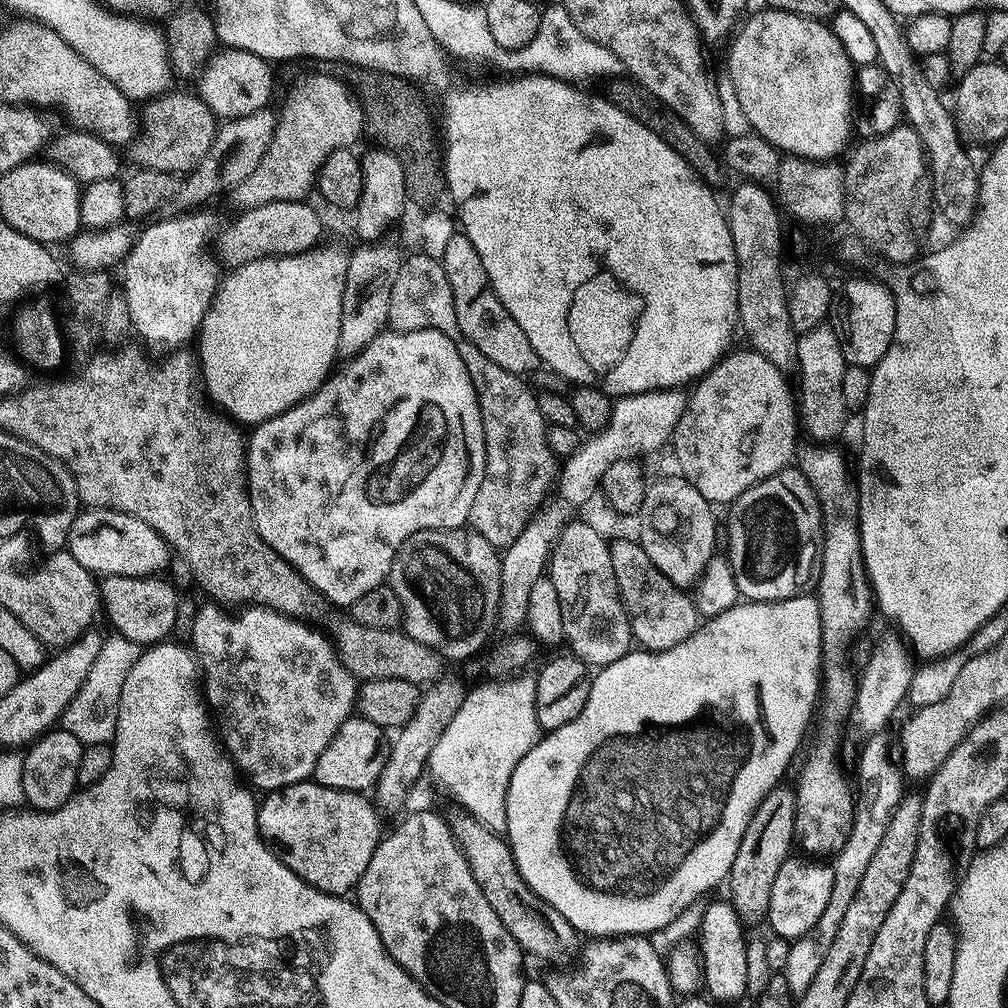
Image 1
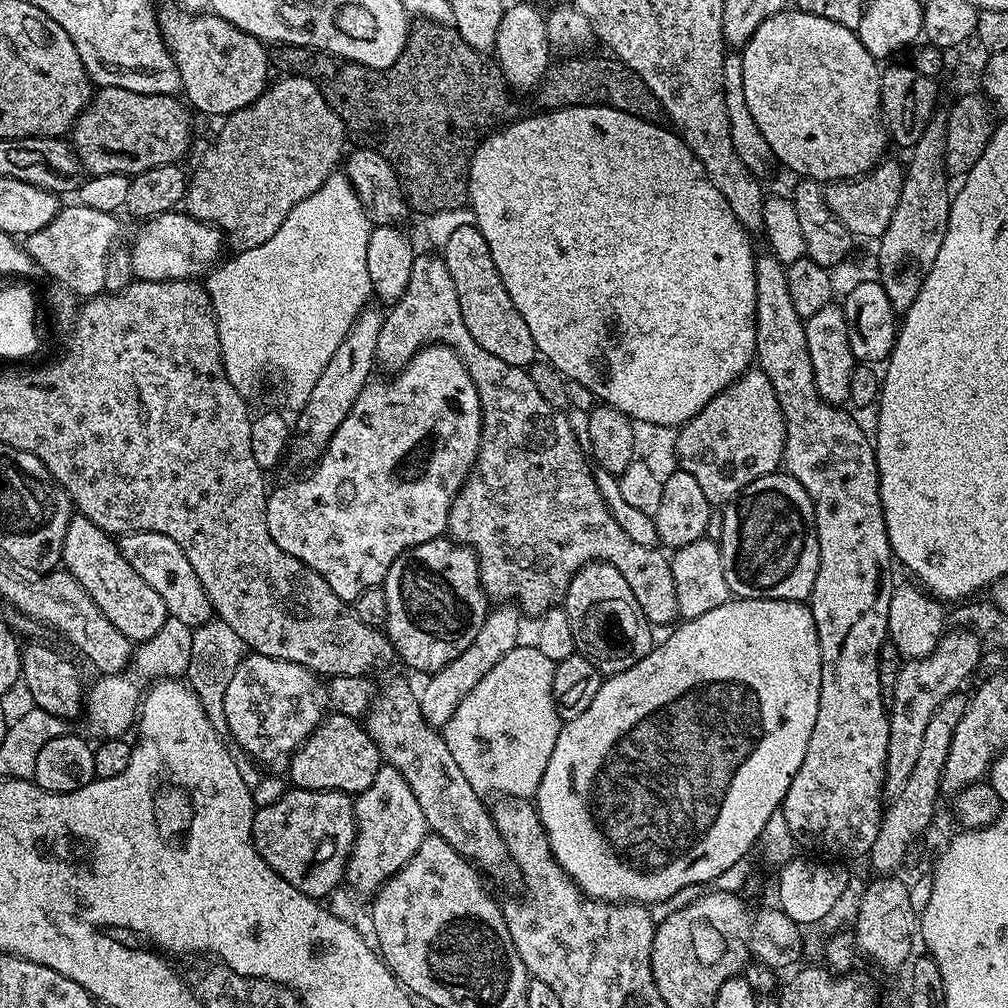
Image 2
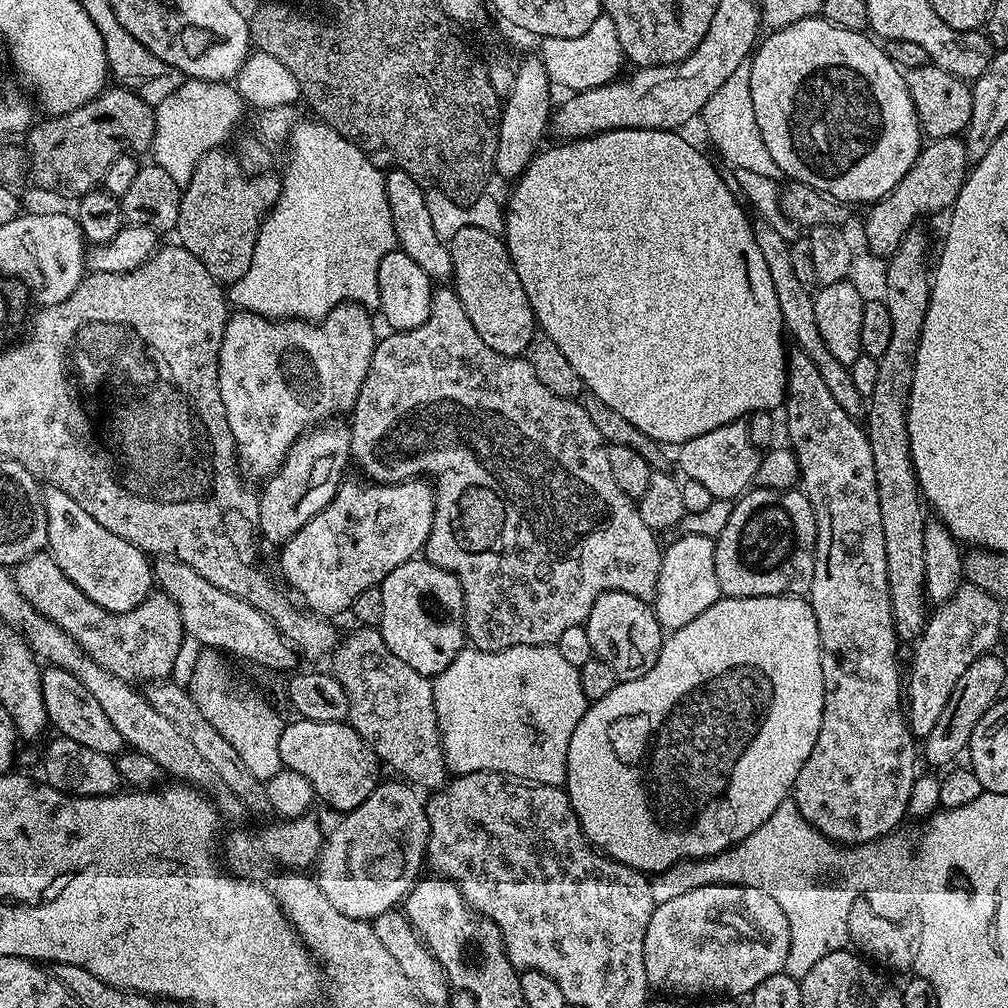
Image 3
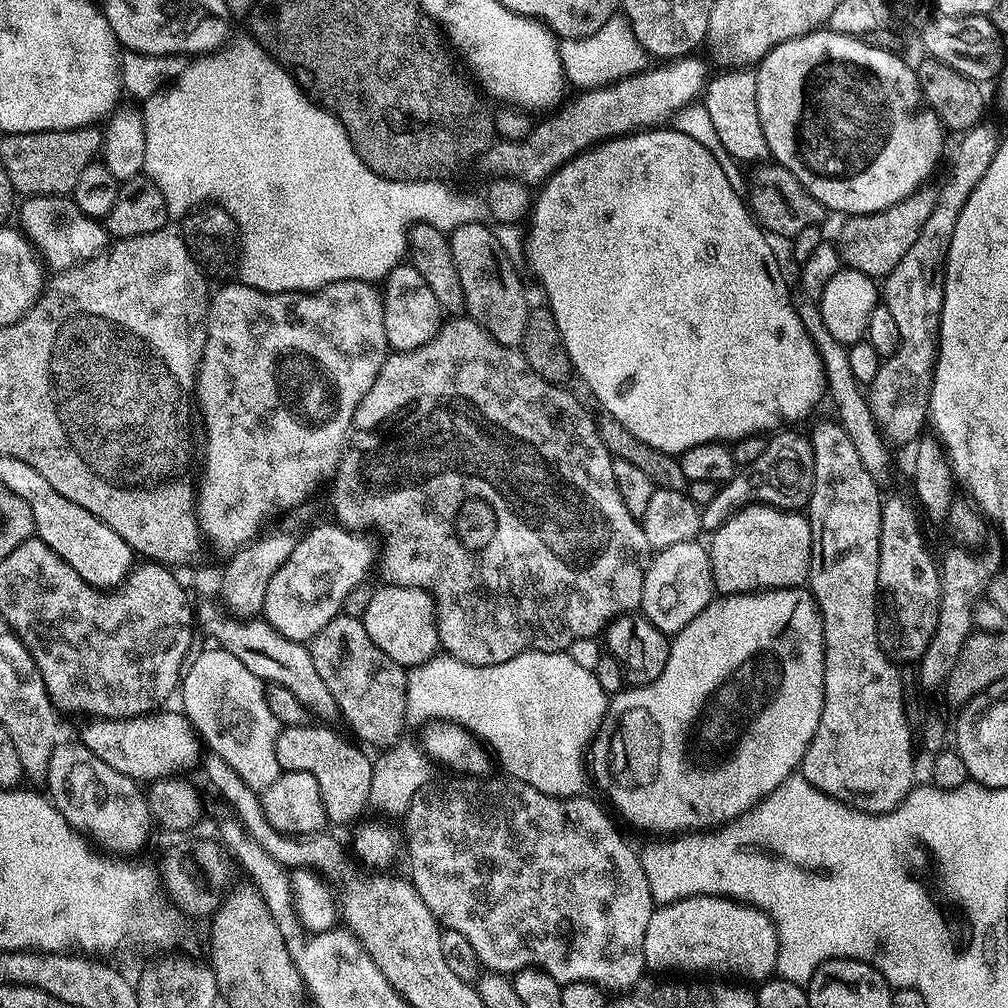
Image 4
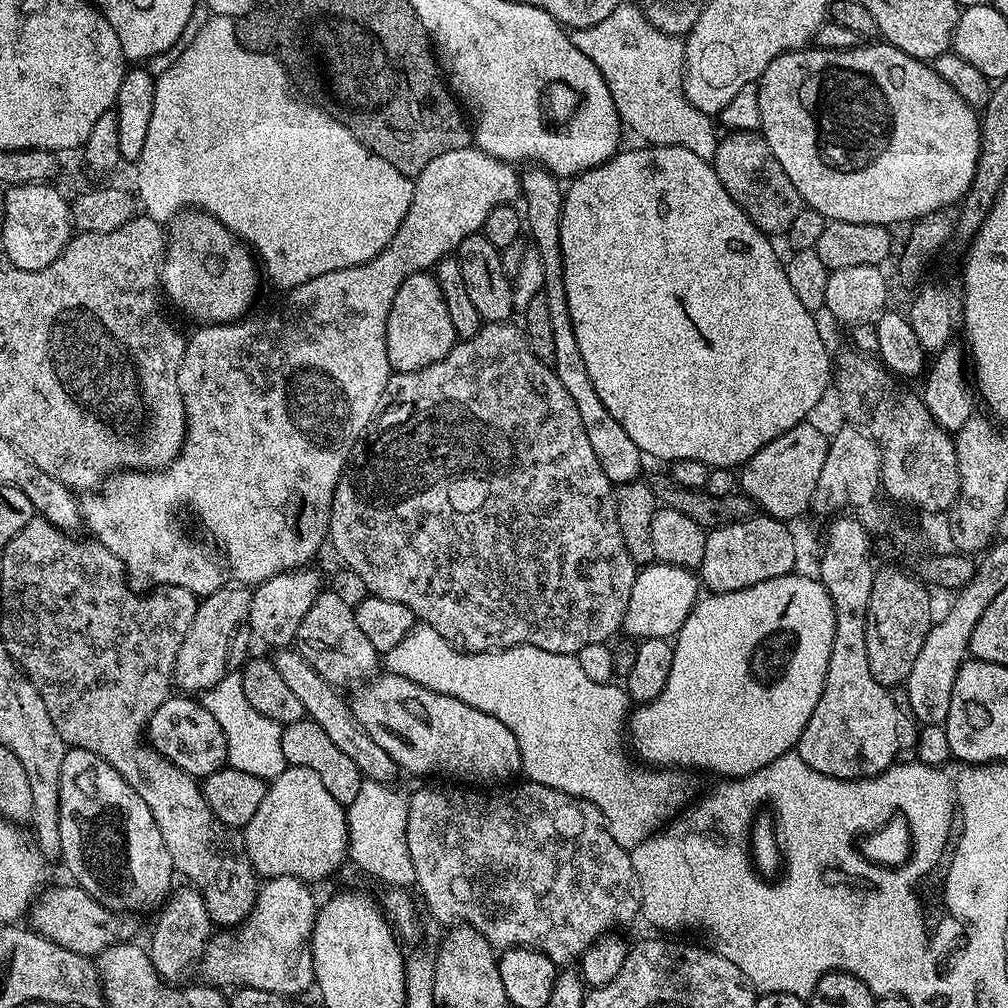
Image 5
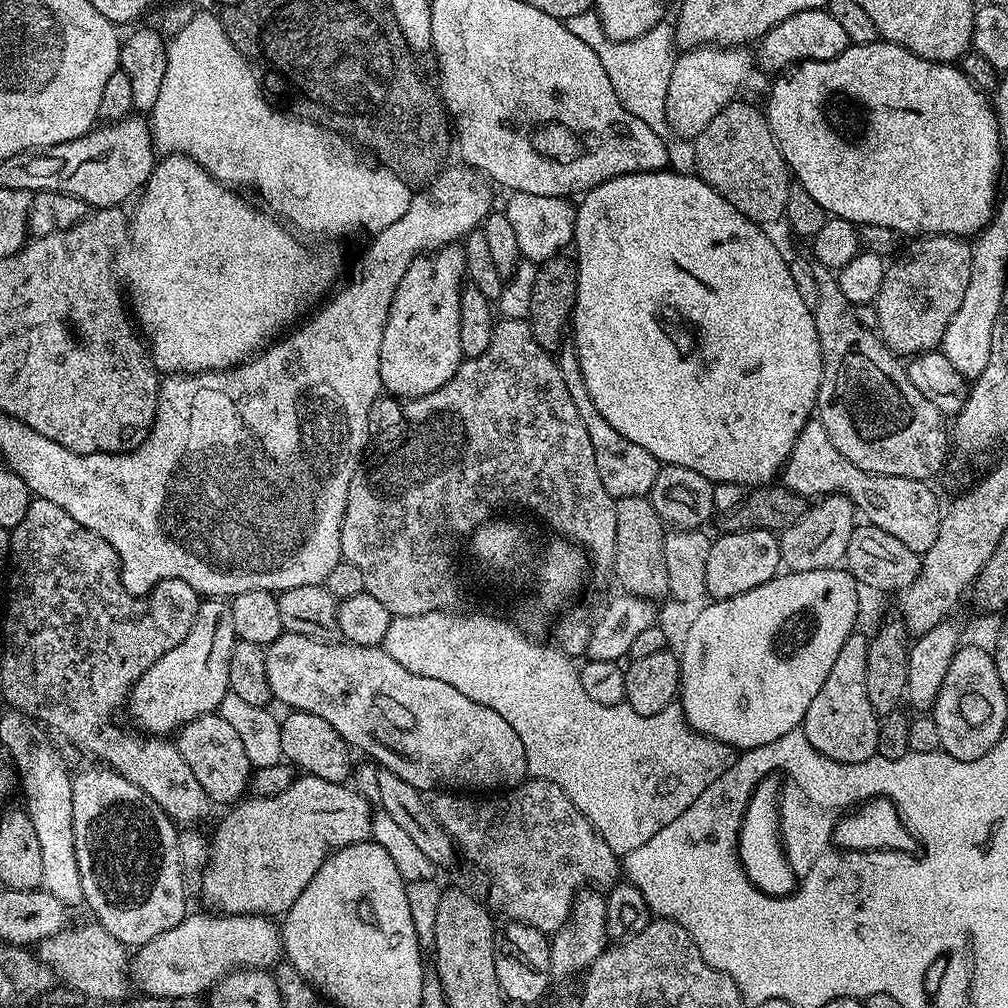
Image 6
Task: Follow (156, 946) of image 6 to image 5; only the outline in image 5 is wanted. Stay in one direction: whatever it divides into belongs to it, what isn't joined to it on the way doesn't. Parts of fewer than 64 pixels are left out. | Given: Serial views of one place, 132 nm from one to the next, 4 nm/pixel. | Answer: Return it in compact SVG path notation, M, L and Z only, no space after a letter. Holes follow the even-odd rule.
M293 876L265 879L256 893L256 904L244 923L231 931L224 930L209 939L200 957L199 975L211 986L256 987L285 998L313 987L316 975L312 961L312 931L316 925L318 900L312 897L307 883Z

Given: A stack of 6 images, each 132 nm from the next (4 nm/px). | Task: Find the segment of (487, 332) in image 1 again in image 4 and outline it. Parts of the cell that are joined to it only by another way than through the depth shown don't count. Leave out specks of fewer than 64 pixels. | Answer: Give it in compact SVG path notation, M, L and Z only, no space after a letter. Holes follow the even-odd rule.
M484 222L458 226L448 236L450 254L454 254L454 267L462 281L464 312L482 325L496 341L507 348L523 345L530 303L524 297L524 284L512 265L500 240Z

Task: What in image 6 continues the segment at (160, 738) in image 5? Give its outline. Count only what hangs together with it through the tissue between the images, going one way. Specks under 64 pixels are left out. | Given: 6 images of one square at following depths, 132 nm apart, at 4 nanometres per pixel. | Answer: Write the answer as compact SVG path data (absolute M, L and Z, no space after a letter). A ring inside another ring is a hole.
M209 714L194 718L175 733L174 743L182 758L186 758L186 766L190 766L194 778L198 778L198 786L206 790L213 805L232 806L245 799L252 782L254 767L237 731L224 717Z

